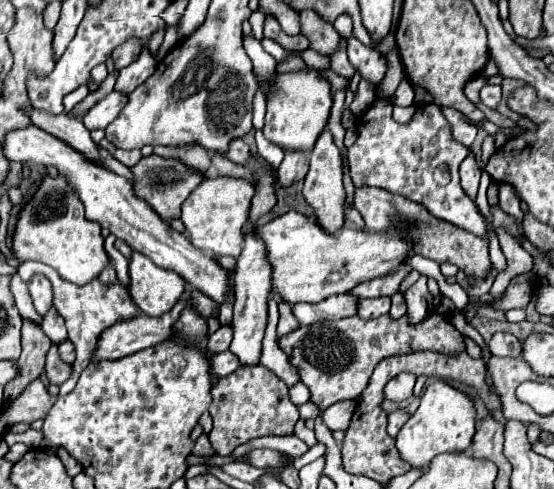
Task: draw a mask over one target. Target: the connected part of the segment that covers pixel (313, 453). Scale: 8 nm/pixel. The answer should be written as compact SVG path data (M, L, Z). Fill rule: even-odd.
M317 443L317 445L315 445L315 447L311 447L305 455L301 455L299 459L295 459L295 461L293 461L293 467L299 471L299 469L301 469L301 467L305 467L307 463L311 463L311 461L319 459L321 455L323 455L323 445L321 445L321 443Z

